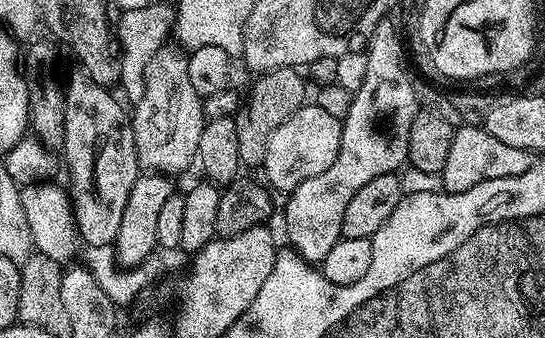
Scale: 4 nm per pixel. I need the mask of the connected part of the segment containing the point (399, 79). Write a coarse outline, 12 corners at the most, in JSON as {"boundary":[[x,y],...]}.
{"boundary":[[385,18],[343,118],[334,166],[284,204],[291,251],[316,266],[350,198],[408,159],[418,111]]}

